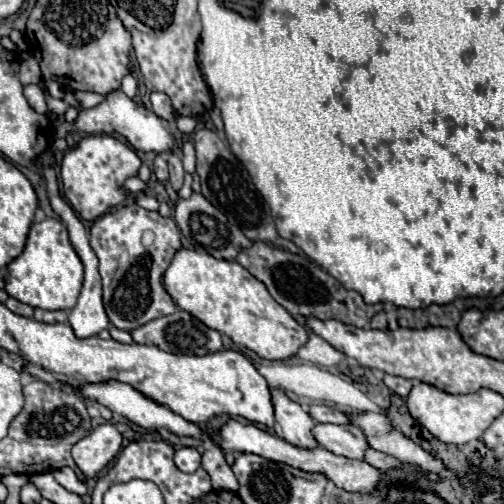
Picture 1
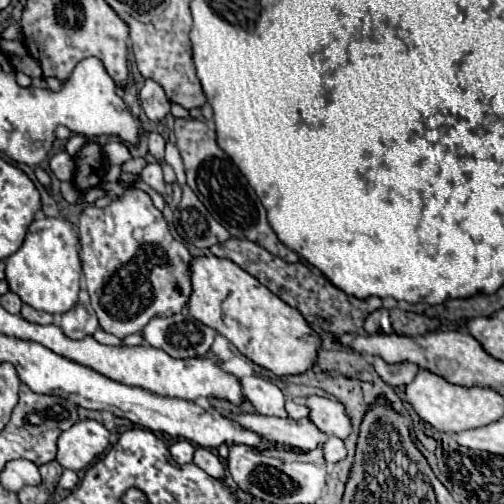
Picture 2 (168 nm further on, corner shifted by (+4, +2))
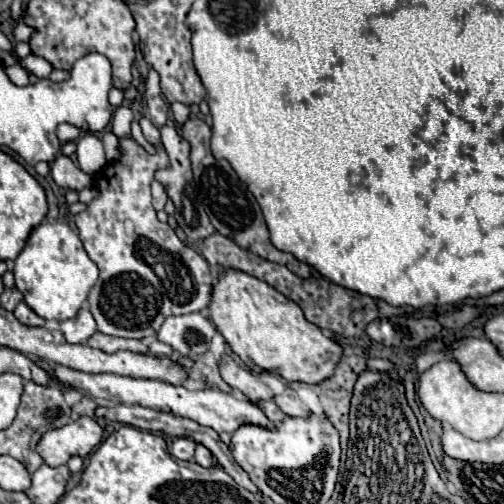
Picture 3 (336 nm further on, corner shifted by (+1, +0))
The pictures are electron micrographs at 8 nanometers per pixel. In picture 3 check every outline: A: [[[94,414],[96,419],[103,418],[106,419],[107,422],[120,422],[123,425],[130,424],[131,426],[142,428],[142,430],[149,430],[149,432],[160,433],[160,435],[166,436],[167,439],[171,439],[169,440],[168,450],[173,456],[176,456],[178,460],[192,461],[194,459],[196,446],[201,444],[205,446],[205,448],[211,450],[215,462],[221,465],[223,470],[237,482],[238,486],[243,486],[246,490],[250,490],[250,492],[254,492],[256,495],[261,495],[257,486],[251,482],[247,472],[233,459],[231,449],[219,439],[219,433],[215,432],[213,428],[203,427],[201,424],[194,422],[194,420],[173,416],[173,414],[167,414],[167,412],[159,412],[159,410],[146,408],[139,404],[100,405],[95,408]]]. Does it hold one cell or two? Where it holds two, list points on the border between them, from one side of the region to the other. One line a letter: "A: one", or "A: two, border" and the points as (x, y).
A: two, border (170, 438), (174, 436), (191, 437), (198, 443)

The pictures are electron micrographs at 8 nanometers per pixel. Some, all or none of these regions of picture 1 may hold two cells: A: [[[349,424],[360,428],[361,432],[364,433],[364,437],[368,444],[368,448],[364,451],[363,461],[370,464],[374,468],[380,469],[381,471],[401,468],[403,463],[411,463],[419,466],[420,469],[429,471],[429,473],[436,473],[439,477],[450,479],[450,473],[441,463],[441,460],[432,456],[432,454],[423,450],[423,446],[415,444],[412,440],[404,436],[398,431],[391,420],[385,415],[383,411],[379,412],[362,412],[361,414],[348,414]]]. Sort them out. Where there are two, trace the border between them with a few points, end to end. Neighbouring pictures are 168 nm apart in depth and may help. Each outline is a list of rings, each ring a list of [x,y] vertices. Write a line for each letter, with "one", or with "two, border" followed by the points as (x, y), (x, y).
A: two, border (368, 447), (383, 451), (397, 458), (402, 463)

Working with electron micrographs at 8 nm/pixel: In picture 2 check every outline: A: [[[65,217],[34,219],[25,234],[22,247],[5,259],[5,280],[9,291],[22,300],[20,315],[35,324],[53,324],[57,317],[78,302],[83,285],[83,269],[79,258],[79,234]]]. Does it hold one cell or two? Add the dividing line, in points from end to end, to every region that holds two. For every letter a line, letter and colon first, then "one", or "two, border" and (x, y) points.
A: two, border (23, 304), (27, 303), (36, 309), (47, 311), (57, 316)

